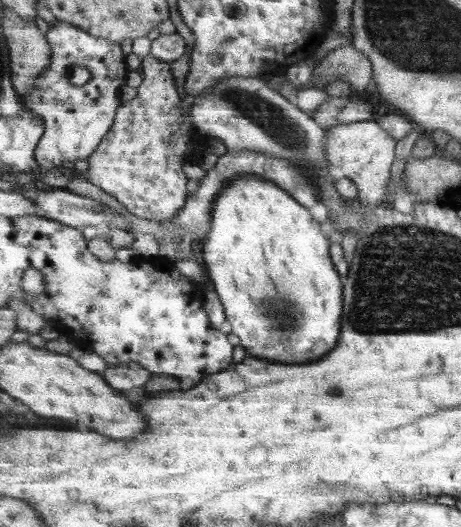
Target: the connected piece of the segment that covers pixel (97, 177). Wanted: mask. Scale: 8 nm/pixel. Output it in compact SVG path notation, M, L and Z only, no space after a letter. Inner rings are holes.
M150 54L144 58L141 71L145 81L138 96L124 101L115 126L91 156L88 172L79 175L117 199L131 213L166 224L188 206L190 198L190 178L184 166L188 163L188 143L195 132L195 104L182 96L172 63Z

